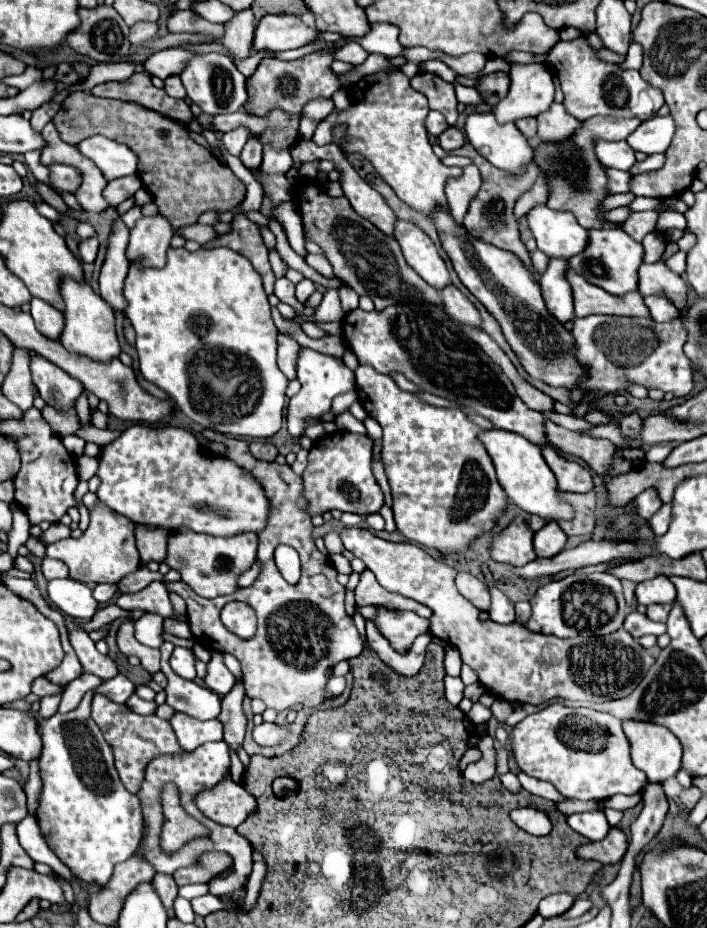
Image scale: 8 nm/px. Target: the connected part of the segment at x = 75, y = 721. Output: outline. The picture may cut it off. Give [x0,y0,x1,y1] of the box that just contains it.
[35,674,141,884]

